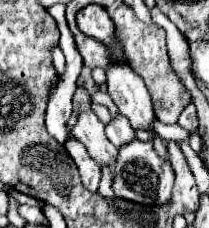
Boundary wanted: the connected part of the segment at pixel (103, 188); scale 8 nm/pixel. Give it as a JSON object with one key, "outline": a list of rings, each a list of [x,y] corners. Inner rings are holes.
{"outline":[[[103,168],[103,178],[101,178],[101,186],[99,186],[99,194],[107,200],[113,200],[115,194],[113,194],[113,188],[111,188],[111,180],[109,180],[109,172]]]}

